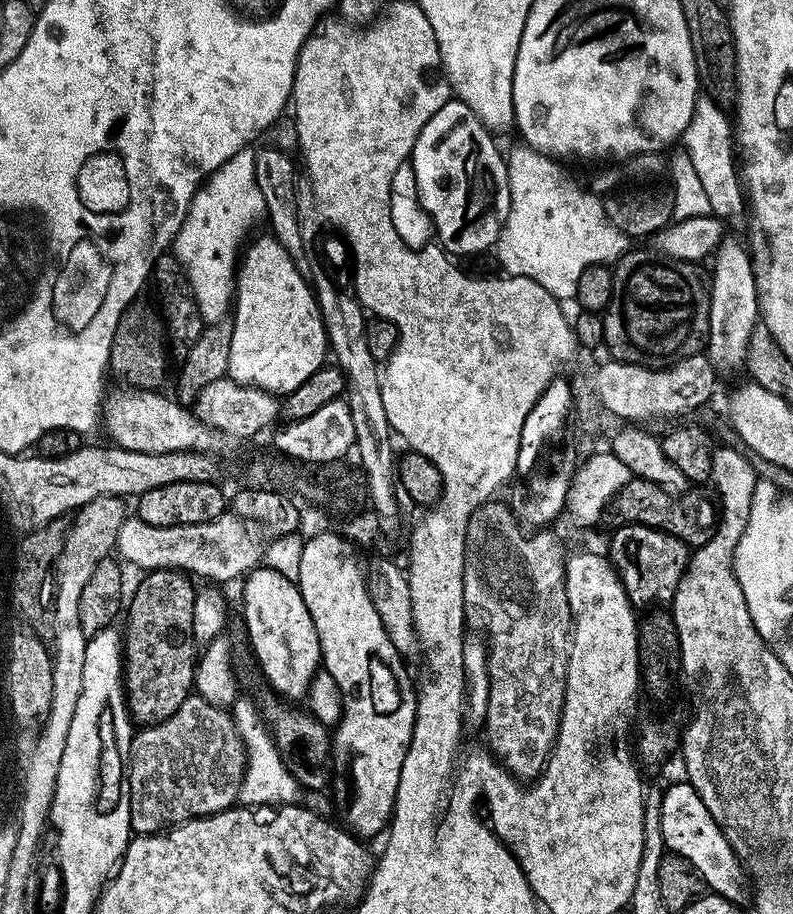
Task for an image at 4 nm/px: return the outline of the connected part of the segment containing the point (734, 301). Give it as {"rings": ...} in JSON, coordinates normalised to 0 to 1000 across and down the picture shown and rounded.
{"rings":[[[909,261],[900,277],[903,290],[898,293],[898,321],[890,324],[890,388],[899,400],[938,398],[946,365],[956,352],[958,340],[945,272],[937,266],[933,268],[931,264],[918,261]]]}

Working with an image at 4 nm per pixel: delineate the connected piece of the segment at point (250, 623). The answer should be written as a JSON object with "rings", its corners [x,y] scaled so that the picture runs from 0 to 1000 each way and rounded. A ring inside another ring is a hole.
{"rings":[[[327,619],[306,631],[305,639],[308,687],[313,690],[313,705],[328,725],[328,735],[338,743],[337,752],[359,767],[382,767],[406,723],[404,699],[396,689],[391,667],[386,667],[377,638],[358,632],[346,623]]]}

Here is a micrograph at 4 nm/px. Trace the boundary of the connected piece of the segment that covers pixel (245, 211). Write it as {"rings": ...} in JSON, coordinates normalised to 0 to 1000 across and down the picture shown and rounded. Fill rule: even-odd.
{"rings":[[[318,164],[295,168],[295,173],[261,194],[245,212],[219,264],[219,279],[232,293],[240,322],[247,327],[259,354],[269,354],[289,345],[305,268],[314,261],[313,253],[333,235],[330,208],[323,198],[323,166]]]}

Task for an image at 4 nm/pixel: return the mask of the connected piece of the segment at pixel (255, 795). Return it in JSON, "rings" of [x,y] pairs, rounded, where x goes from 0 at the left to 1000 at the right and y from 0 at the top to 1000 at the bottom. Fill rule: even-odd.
{"rings":[[[306,764],[299,765],[293,770],[290,778],[313,826],[300,872],[301,879],[308,882],[352,882],[375,879],[376,872],[373,870],[381,867],[381,859],[368,848],[368,844],[363,841],[357,827],[348,819],[348,813],[343,810],[343,802],[338,800],[338,793],[333,791],[333,784],[328,782],[324,767],[322,765],[319,767],[306,766]]]}

